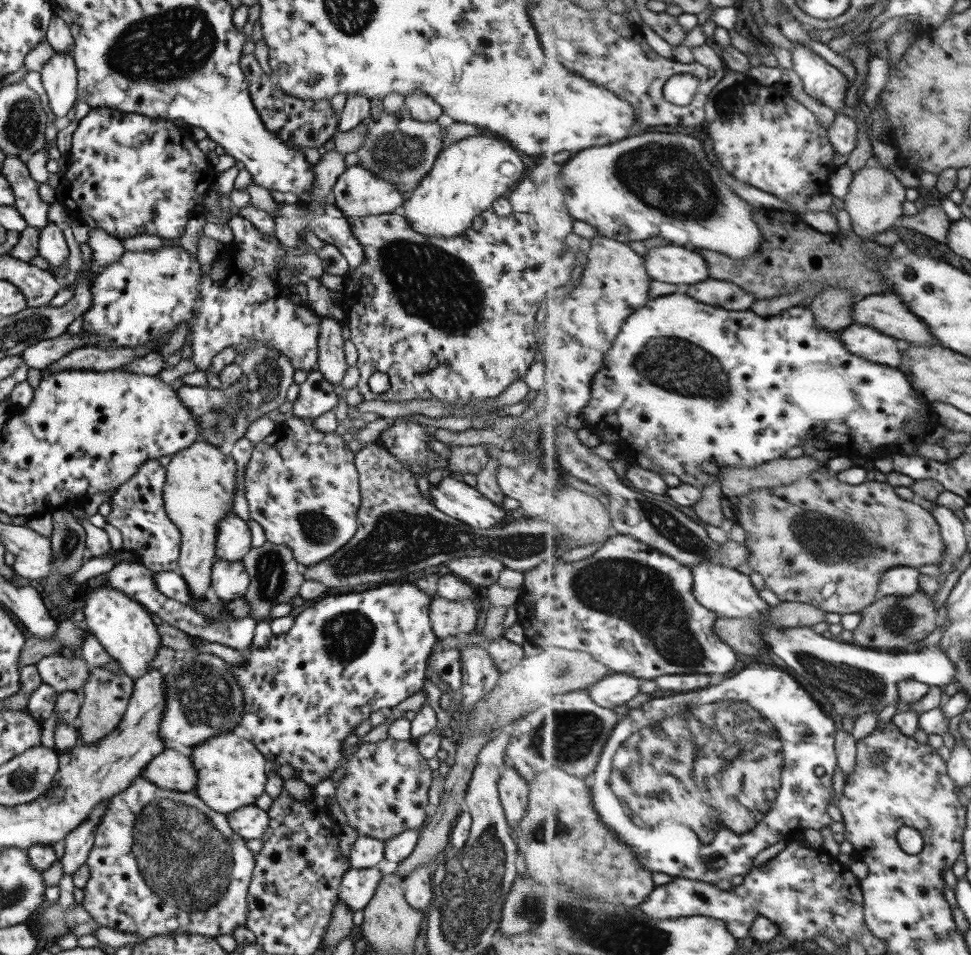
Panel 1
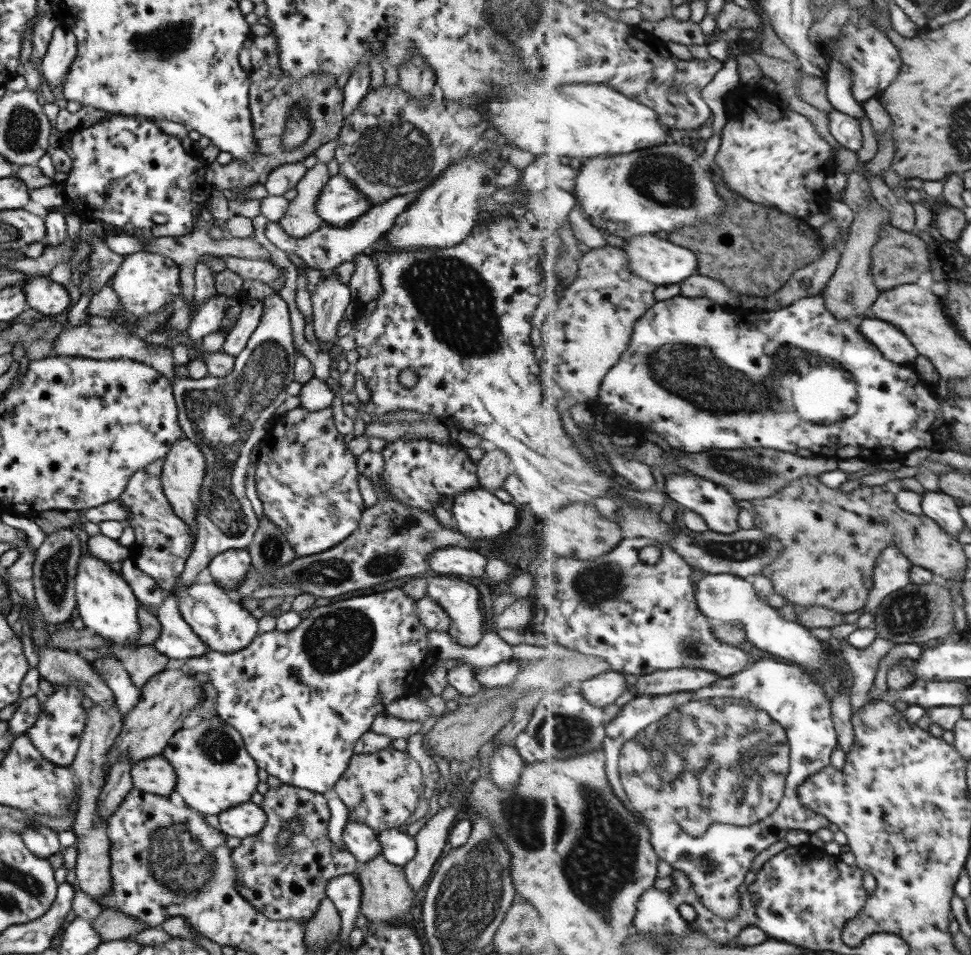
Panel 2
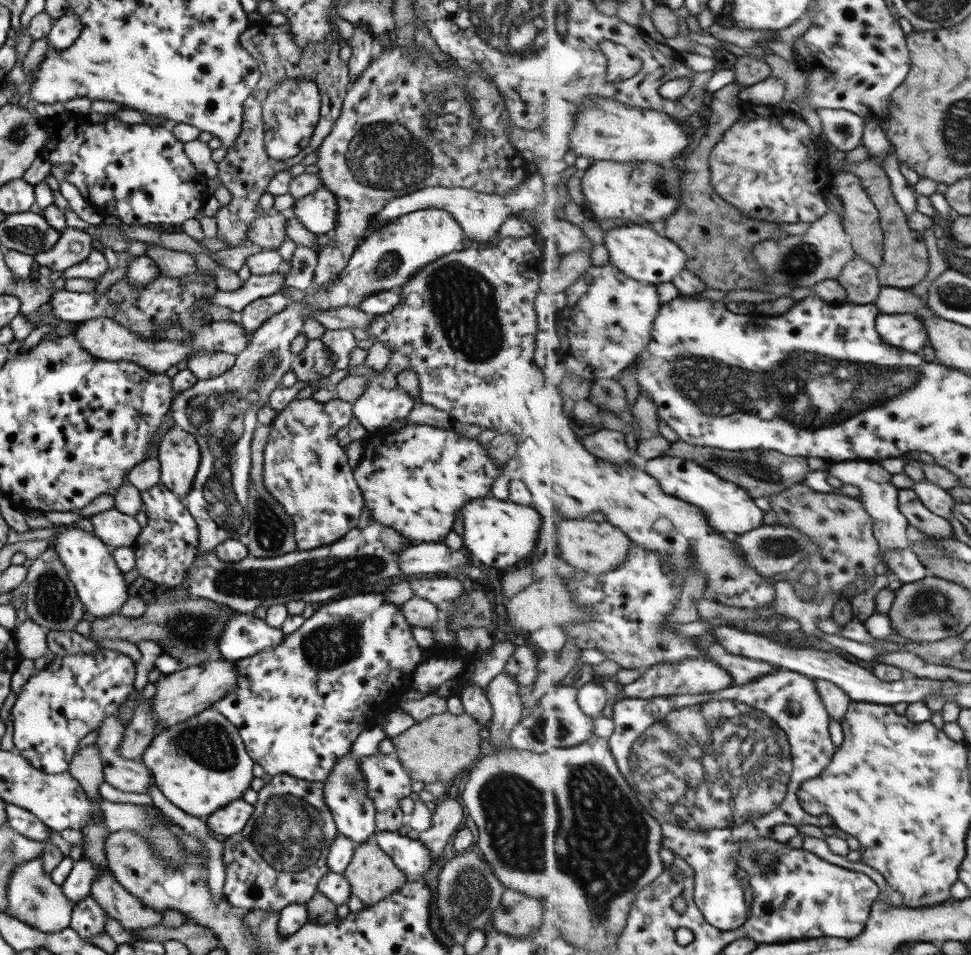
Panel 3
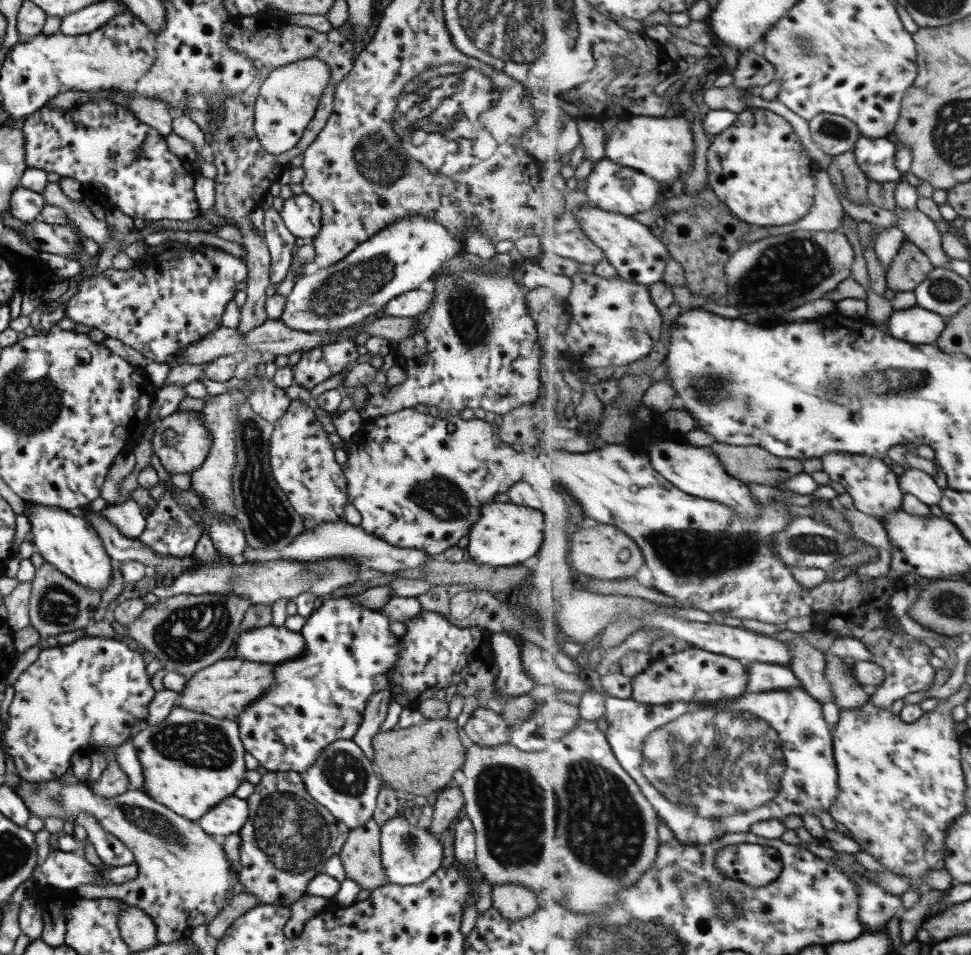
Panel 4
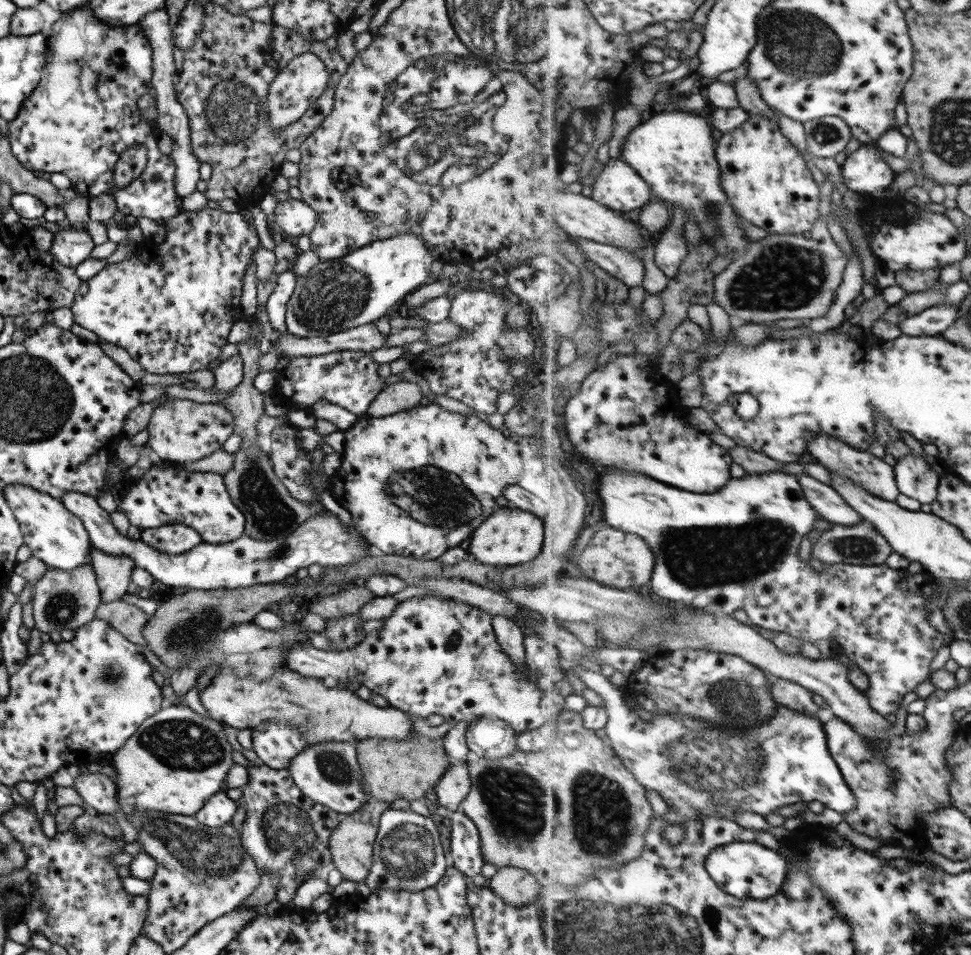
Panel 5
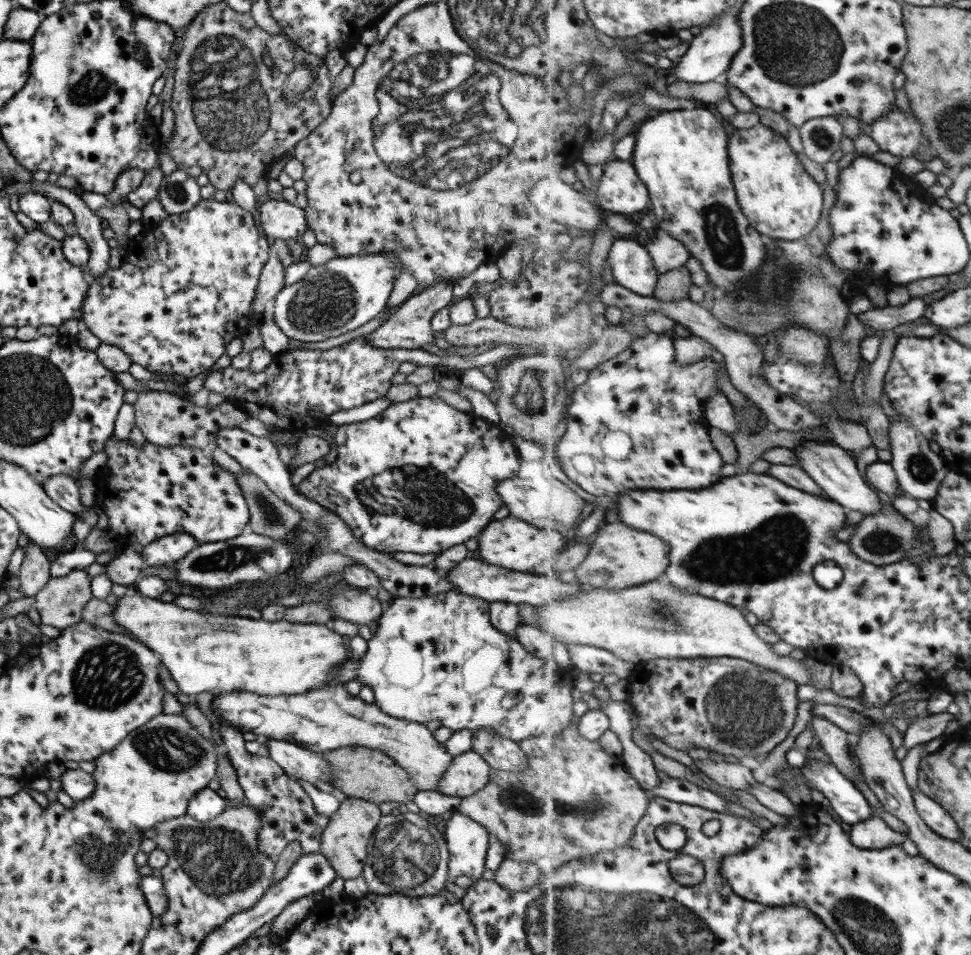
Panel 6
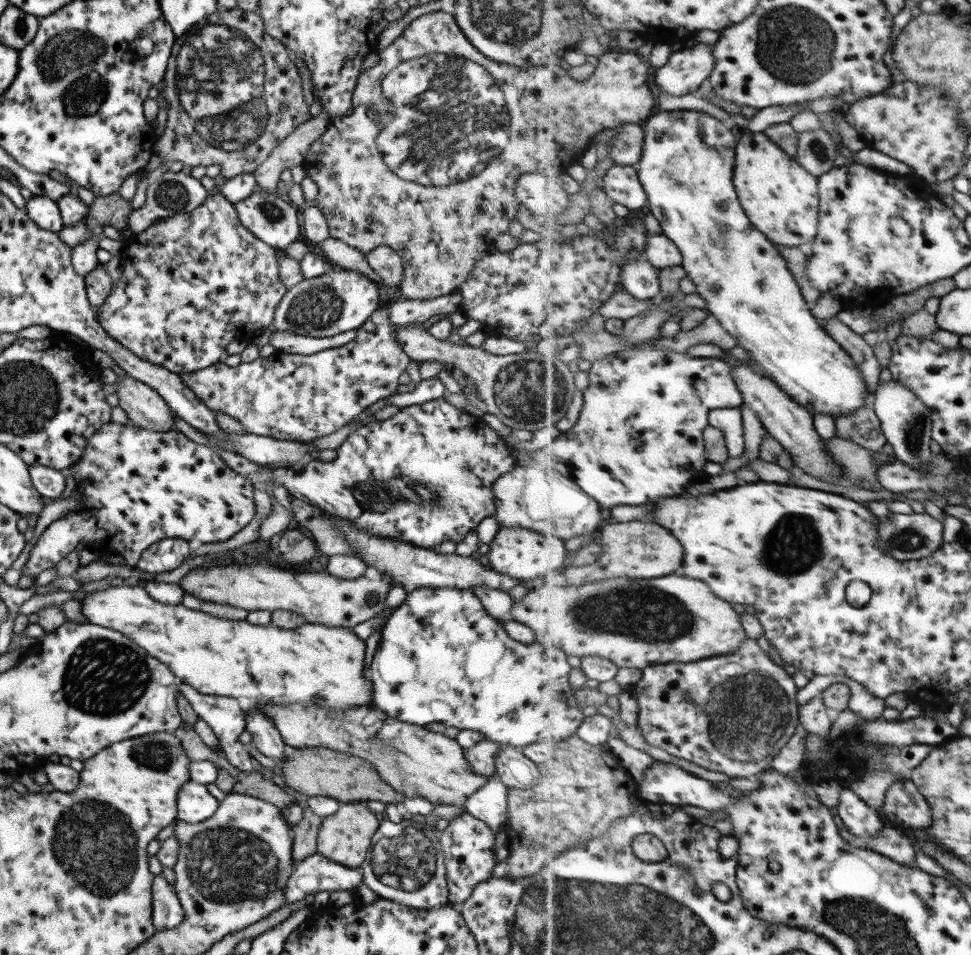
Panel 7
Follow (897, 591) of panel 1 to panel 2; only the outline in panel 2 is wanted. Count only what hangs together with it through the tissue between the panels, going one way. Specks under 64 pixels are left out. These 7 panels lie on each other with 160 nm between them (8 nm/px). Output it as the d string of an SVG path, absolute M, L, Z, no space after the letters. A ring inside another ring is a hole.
M898 544L884 548L876 562L873 572L873 588L867 596L865 608L845 614L845 623L856 623L861 615L877 610L883 604L884 598L912 583L910 570L913 566L908 556Z

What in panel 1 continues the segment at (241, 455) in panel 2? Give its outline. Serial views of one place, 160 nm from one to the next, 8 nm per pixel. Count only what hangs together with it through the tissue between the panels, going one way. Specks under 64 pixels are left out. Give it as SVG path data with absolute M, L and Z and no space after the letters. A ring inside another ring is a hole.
M259 342L249 348L245 356L238 358L237 362L241 377L234 383L223 384L223 387L217 389L182 385L174 391L185 409L191 412L190 416L203 428L200 440L215 447L220 447L224 442L233 444L235 440L243 438L251 422L286 402L285 392L291 386L295 372L285 356L281 356L277 350L269 350L269 347ZM231 510L216 525L215 558L229 562L242 560L251 544L251 535L247 524Z

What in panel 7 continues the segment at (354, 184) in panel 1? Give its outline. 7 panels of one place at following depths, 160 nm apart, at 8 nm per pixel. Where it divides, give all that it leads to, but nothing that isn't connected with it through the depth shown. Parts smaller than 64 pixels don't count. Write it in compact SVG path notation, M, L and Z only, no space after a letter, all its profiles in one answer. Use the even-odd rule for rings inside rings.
M273 191L252 192L248 197L232 205L242 226L255 238L274 249L283 250L288 244L302 238L299 210L292 204L285 203Z

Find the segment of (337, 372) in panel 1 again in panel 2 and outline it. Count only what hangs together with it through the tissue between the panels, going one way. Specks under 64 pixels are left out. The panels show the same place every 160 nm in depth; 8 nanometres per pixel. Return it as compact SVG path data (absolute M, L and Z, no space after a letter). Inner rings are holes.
M335 269L322 271L324 281L319 282L310 292L312 304L312 322L314 332L314 344L322 345L319 350L323 353L334 353L330 362L337 362L343 355L337 344L336 328L341 320L345 306L352 300L348 286L343 284L336 275ZM331 346L331 348L327 348ZM324 347L324 348L323 348Z

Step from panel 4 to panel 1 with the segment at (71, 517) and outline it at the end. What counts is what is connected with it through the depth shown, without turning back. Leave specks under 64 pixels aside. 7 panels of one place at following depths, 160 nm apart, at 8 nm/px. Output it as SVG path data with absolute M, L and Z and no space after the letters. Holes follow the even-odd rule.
M101 585L97 588L81 589L84 595L84 620L82 625L91 630L91 634L105 649L105 652L115 659L125 675L136 679L144 675L149 663L153 660L160 640L155 628L157 620L147 613L136 601L124 592Z

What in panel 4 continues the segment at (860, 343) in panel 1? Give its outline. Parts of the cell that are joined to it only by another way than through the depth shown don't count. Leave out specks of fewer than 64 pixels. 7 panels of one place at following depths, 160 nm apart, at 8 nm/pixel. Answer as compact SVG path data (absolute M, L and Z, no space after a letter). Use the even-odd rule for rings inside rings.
M921 306L894 311L889 319L889 334L909 343L937 343L948 319Z

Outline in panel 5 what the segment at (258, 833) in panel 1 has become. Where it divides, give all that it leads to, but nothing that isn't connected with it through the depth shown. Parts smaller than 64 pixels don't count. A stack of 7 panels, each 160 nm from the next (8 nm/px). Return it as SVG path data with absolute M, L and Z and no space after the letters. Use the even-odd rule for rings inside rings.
M224 791L216 792L203 801L203 806L193 816L198 824L215 828L227 826L235 814L237 804L225 795Z

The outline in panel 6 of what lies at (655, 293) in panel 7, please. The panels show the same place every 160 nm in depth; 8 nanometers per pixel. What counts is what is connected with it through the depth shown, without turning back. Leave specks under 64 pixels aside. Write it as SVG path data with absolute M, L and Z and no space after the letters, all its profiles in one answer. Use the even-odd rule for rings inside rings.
M616 237L607 257L615 282L641 296L653 296L659 271L646 245Z

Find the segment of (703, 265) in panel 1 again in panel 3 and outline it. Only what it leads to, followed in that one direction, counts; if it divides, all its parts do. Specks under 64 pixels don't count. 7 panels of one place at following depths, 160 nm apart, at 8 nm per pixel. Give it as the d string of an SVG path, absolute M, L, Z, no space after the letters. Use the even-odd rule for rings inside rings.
M631 225L614 227L604 231L604 245L608 248L611 262L627 276L642 283L658 285L672 282L688 266L688 254L684 249L666 235L659 236L652 226Z

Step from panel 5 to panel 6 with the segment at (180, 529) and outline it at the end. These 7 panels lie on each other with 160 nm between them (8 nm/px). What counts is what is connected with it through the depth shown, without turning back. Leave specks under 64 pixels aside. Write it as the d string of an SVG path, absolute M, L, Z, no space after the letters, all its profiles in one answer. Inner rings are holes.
M184 532L161 536L141 547L140 555L146 566L160 566L183 558L199 545L192 536Z

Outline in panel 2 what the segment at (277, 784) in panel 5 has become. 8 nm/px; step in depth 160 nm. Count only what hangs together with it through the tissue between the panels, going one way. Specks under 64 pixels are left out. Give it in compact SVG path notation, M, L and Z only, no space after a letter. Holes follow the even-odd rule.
M281 783L278 787L268 787L267 791L262 795L262 800L259 802L259 808L261 808L262 812L265 813L265 826L261 828L260 832L257 834L253 834L253 836L249 836L247 838L241 839L241 844L239 844L238 848L231 849L230 861L235 867L235 875L237 875L237 892L239 896L245 902L248 902L254 909L257 909L261 914L264 914L269 920L278 921L291 919L296 923L299 923L303 928L306 925L306 920L313 916L319 901L322 898L325 898L325 886L327 886L327 882L331 881L333 878L340 876L341 874L351 874L357 868L357 862L355 858L347 852L345 848L337 849L333 842L327 839L327 826L330 818L329 809L325 806L325 798L323 797L323 808L319 808L319 806L315 806L313 804L313 798L311 798L311 791L308 792L305 788L297 788L288 784Z

